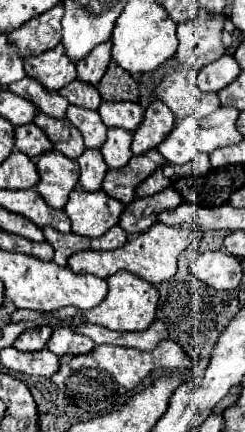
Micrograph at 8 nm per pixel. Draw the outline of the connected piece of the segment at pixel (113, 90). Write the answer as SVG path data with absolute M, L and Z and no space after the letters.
M115 63L109 65L97 89L105 101L137 101L139 99L137 81L133 81L133 77Z

